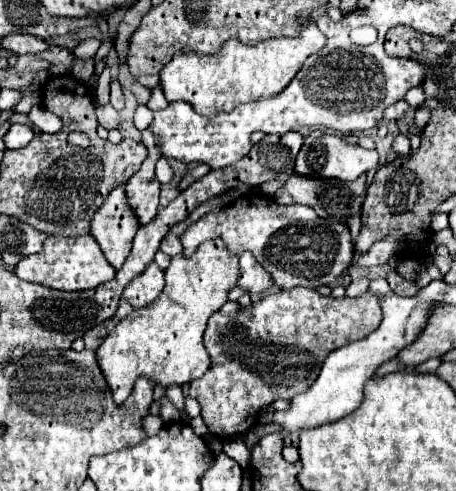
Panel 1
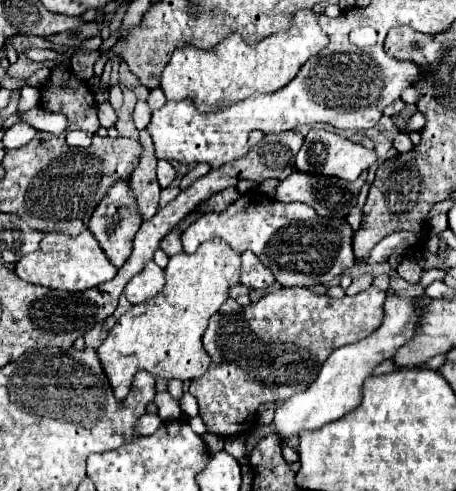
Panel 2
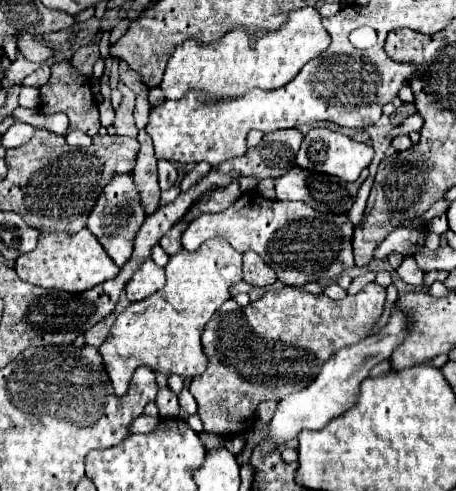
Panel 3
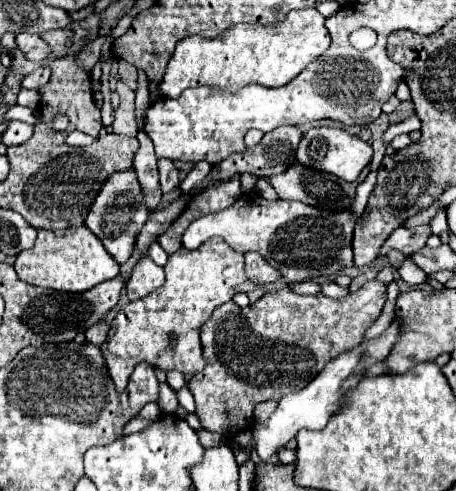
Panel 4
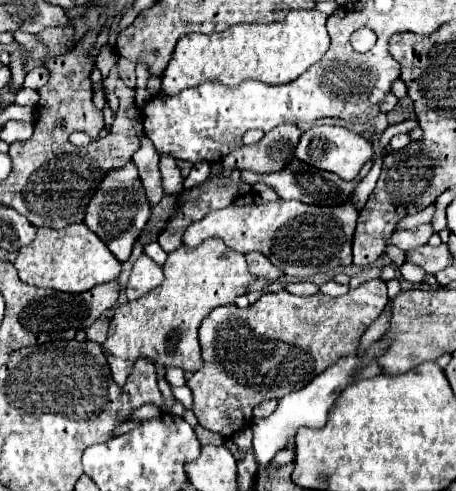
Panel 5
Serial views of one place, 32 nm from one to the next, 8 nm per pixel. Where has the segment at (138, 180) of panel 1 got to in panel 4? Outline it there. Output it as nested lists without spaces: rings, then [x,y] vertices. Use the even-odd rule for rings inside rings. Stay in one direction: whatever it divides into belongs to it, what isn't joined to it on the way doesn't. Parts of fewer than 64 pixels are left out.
[[[144,130],[138,132],[140,150],[134,156],[134,168],[138,174],[138,182],[144,190],[148,210],[154,210],[160,204],[162,190],[160,190],[160,176],[158,176],[158,156],[152,148],[152,140],[146,136]]]

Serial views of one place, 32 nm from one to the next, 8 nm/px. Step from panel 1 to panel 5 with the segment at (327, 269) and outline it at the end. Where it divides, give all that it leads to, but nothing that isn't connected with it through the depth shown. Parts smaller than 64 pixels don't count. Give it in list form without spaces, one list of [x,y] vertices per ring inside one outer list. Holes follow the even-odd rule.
[[[254,192],[238,196],[236,202],[224,210],[210,212],[202,220],[188,226],[184,232],[186,246],[198,246],[210,236],[220,236],[226,246],[236,252],[248,254],[258,250],[268,256],[268,260],[282,268],[284,274],[304,278],[314,274],[334,272],[338,266],[352,264],[352,236],[358,220],[358,210],[354,198],[340,206],[308,206],[296,200],[264,202]]]

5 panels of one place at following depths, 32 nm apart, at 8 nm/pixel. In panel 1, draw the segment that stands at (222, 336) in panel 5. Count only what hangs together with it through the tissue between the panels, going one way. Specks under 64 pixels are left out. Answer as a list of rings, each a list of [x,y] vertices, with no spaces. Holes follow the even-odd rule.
[[[298,286],[268,294],[260,302],[246,308],[238,302],[228,300],[214,316],[210,316],[208,328],[204,332],[204,346],[210,354],[212,364],[202,378],[190,382],[190,396],[200,402],[200,416],[204,418],[208,432],[222,440],[246,434],[248,430],[252,430],[252,426],[256,426],[260,408],[272,404],[278,398],[290,400],[292,396],[308,390],[320,372],[320,364],[324,364],[326,356],[332,350],[366,338],[380,326],[380,320],[380,296],[370,290],[356,298],[332,298]]]

